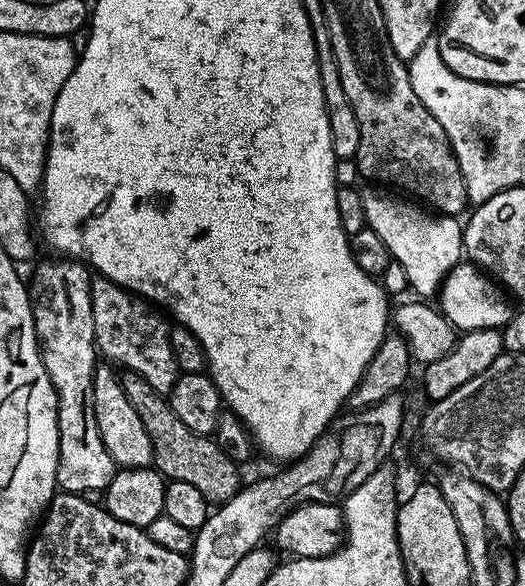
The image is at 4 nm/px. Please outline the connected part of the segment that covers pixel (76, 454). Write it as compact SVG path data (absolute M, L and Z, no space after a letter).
M67 256L52 259L32 272L29 293L39 355L59 401L59 463L55 485L69 494L95 496L98 490L106 491L117 467L101 440L101 432L97 432L97 416L93 412L93 376L97 365L91 303L93 274L82 261Z

